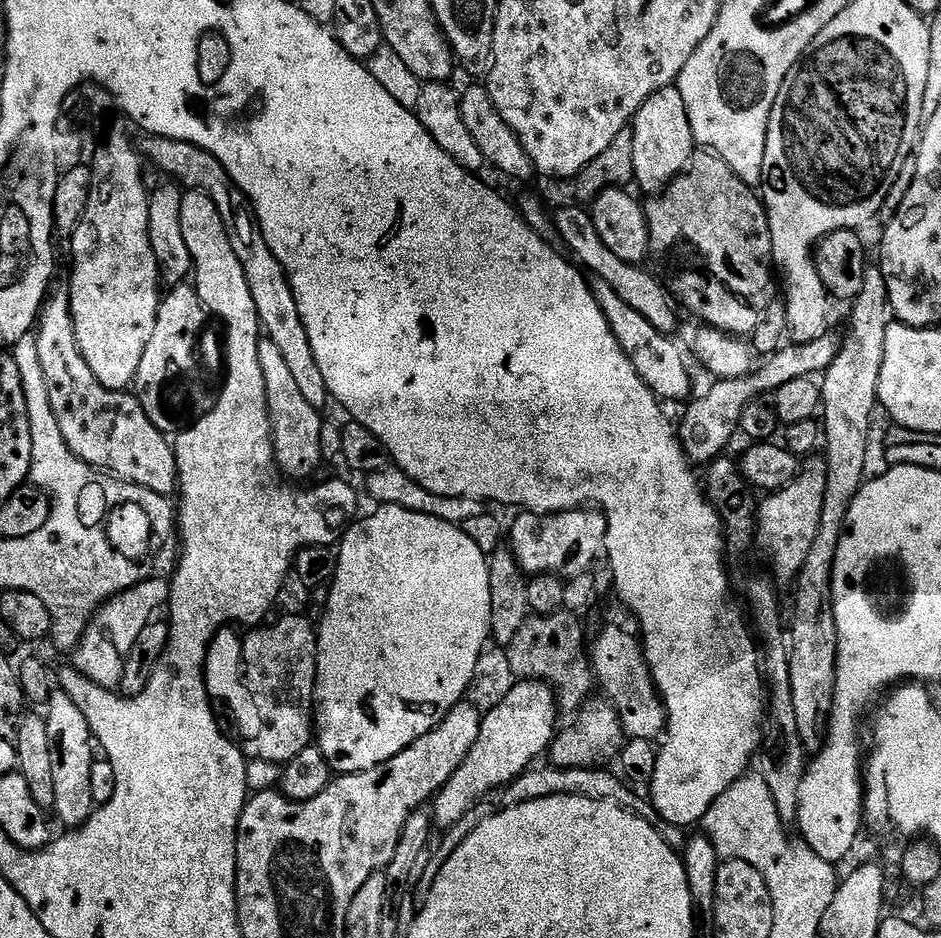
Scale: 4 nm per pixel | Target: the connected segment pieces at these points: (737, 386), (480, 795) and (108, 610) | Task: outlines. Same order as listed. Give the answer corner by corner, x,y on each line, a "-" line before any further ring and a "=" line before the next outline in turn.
826,334
822,338
814,338
814,342
806,342
805,344
792,342
781,347
780,351
775,352
773,356
767,357
761,368
759,365
747,376
739,376
733,380
717,379
713,383
716,385
709,392
702,393
700,397
697,395
687,405
689,408
685,410
680,424
678,420
680,444
684,447
689,461
693,465
707,466
711,464
723,453
720,451
731,442
732,435
737,435
742,410
746,410
746,406
751,400
763,397
765,394
776,393
782,386
786,386
786,382
790,382
794,378
811,377
816,374
812,372
817,372
817,374
827,372
828,367
834,362
840,346
841,341
837,337
835,340
832,334
=
522,680
516,682
508,695
506,695
506,698
503,698
498,706
494,706
493,709
483,713
480,729
478,730
478,738
474,742
474,746
470,746
470,754
466,754
462,766
458,766
458,770
445,782
431,801
430,811
435,827
440,830
453,828
462,818
462,814
466,814
475,804
479,804
485,798
488,798
488,795
495,788
497,790
503,789
511,784
513,780
517,780
522,773
533,767
539,761
536,759
543,752
545,755
551,749
552,741
558,735
556,716
558,717
556,694
543,680
=
153,575
143,580
138,586
126,590
122,594
112,596
97,612
92,615
86,630
80,635
80,645
74,650
74,666
90,682
99,688
119,689
122,682
122,670
126,666
126,658
130,654
134,642
142,635
142,630
152,623
156,612
168,603
169,581

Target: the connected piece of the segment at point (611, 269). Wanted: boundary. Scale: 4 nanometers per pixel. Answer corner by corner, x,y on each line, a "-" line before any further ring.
580,208
558,209
557,212
554,212
554,232
557,237
560,235
568,243
569,250
567,249
567,251
589,273
592,271
591,275
595,279
607,282
614,290
614,294
618,294
618,298
622,298
622,302
626,302
626,306
631,306
635,312
642,314
642,318
646,318
646,322
650,322
650,326
654,326
654,330
669,334
677,331
677,305
667,287
655,275
652,277
650,273
643,272
645,270
643,267
622,262
622,258
618,258
618,254
612,253
610,246
606,246
606,242
602,242
602,238
598,238
598,230
594,230
591,211
584,209
583,212

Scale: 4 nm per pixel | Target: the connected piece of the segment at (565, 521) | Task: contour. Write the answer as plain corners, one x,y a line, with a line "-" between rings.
573,510
543,516
537,512
521,511
512,524
510,551
529,577
559,576
571,578
585,575
601,555
608,523
599,510

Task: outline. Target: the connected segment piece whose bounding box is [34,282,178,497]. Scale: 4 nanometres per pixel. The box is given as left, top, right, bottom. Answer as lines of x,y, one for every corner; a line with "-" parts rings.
58,284
44,297
44,307
40,310
34,335
38,346
38,362
42,362
42,378
46,380
46,394
50,396
50,410
54,410
54,418
58,420
58,430
62,432
66,446
70,446
72,453
92,468
128,484
142,486
159,496
171,497
178,488
173,441
165,432
158,430
150,418
146,418
146,410
142,410
138,398
131,391
115,392
94,378
94,370
86,366
86,358
82,358
76,345
68,284

